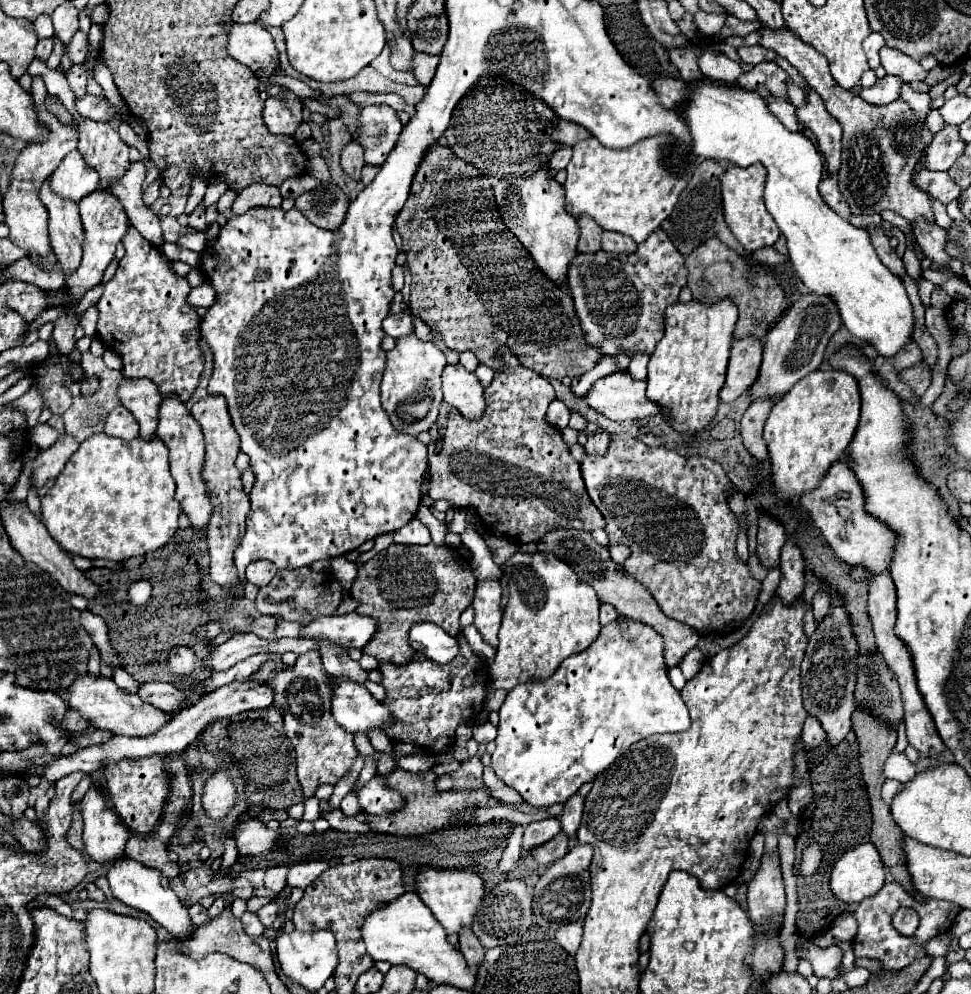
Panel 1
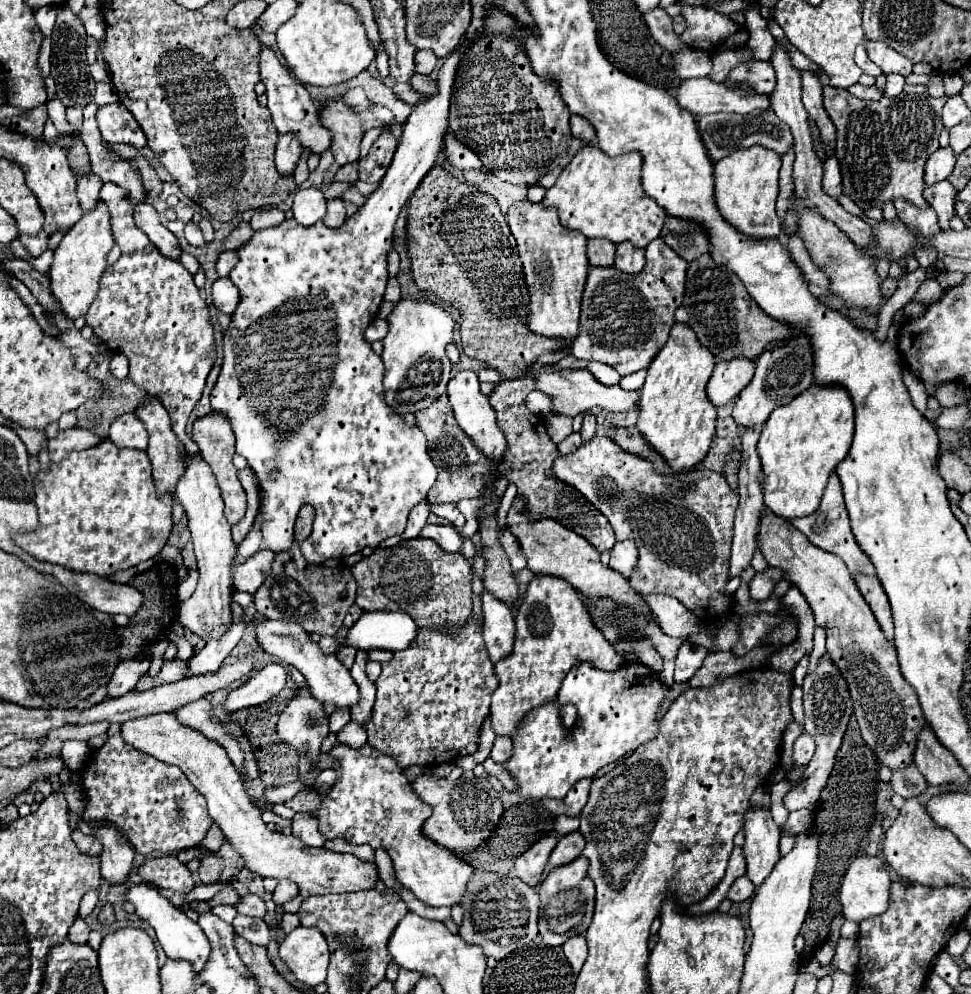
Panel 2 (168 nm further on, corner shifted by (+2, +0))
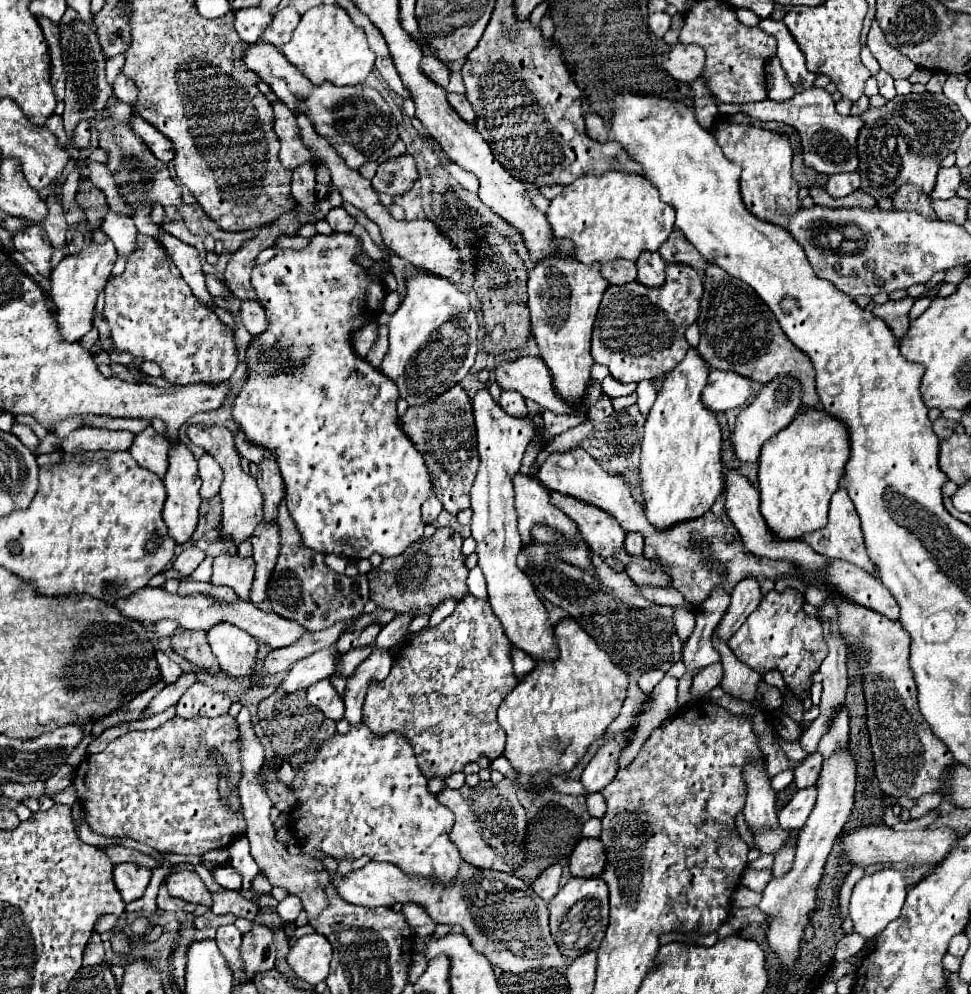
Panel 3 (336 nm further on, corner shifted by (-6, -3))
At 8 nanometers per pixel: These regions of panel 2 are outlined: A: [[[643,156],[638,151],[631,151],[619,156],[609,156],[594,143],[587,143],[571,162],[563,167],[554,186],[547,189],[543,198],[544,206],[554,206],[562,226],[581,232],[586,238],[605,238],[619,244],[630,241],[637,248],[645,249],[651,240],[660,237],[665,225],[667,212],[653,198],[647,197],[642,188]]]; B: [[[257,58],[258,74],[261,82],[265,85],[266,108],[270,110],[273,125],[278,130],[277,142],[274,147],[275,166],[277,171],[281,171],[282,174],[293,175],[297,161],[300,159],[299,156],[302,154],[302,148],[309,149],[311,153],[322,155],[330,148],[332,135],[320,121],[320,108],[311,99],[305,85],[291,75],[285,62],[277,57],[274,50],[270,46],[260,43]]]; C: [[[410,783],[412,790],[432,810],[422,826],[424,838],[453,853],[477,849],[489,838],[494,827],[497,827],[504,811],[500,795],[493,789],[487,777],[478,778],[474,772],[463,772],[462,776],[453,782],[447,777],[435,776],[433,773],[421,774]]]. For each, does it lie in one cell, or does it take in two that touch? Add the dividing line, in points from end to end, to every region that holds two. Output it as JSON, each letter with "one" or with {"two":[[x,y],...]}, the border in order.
{"A":"one","B":{"two":[[278,133],[291,131],[296,135],[302,147]]},"C":"one"}

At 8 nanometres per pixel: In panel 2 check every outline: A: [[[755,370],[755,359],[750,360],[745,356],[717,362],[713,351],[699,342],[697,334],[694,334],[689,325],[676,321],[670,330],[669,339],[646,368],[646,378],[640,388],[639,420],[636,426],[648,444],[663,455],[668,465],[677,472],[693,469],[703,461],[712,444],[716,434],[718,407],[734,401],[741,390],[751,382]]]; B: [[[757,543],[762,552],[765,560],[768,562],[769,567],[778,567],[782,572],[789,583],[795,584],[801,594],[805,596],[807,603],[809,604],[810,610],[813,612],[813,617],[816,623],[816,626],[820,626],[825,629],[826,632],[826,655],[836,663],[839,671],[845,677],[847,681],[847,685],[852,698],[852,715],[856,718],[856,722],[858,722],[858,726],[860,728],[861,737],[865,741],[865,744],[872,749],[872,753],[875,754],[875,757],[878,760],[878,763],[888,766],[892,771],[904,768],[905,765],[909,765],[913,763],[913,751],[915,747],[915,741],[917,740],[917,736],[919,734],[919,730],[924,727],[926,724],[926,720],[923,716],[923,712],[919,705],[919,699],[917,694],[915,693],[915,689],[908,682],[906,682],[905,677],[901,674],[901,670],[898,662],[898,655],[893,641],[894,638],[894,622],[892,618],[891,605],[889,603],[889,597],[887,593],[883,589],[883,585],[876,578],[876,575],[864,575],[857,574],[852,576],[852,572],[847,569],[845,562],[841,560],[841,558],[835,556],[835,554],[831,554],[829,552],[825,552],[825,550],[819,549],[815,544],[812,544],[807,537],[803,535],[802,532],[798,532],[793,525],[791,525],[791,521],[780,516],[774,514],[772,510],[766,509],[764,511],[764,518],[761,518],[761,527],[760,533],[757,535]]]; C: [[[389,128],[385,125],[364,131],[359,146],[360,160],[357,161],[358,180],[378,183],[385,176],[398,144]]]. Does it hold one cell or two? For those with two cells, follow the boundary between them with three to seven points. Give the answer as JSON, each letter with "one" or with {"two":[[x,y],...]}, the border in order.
{"A":{"two":[[717,362],[705,388],[707,397],[717,407]]},"B":{"two":[[853,576],[856,587],[872,612],[881,632],[891,641]]},"C":{"two":[[381,128],[380,134],[373,141],[368,152],[360,159]]}}

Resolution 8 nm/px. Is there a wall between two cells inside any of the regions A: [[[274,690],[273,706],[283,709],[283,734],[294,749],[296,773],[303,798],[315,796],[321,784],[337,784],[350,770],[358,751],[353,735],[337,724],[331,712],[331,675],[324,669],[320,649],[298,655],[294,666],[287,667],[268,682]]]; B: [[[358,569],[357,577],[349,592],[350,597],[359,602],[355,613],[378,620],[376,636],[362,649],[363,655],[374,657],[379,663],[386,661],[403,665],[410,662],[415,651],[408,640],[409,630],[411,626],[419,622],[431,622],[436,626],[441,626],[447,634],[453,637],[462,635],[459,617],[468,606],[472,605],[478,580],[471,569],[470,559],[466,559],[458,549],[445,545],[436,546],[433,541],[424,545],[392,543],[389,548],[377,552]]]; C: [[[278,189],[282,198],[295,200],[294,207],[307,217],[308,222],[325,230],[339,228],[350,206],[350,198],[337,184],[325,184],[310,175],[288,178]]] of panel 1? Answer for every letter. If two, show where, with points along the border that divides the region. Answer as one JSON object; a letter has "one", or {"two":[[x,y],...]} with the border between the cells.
{"A":"one","B":"one","C":{"two":[[321,182],[313,189],[303,192],[295,200]]}}

